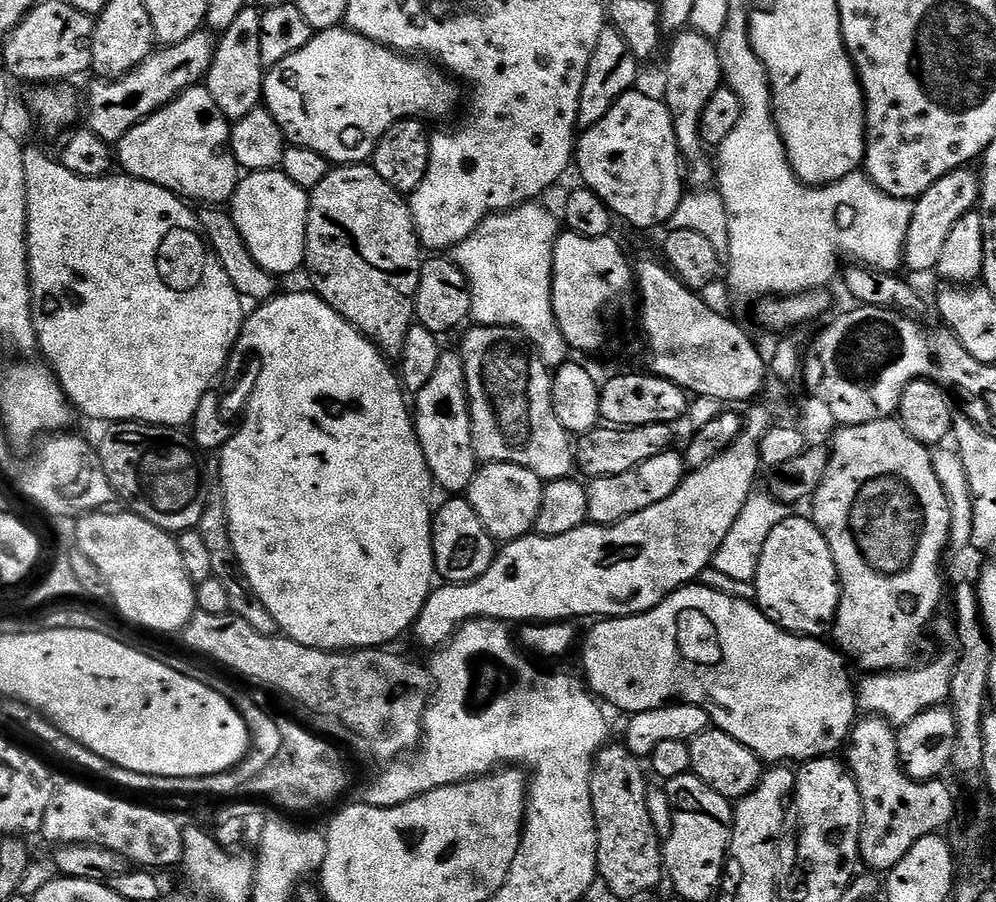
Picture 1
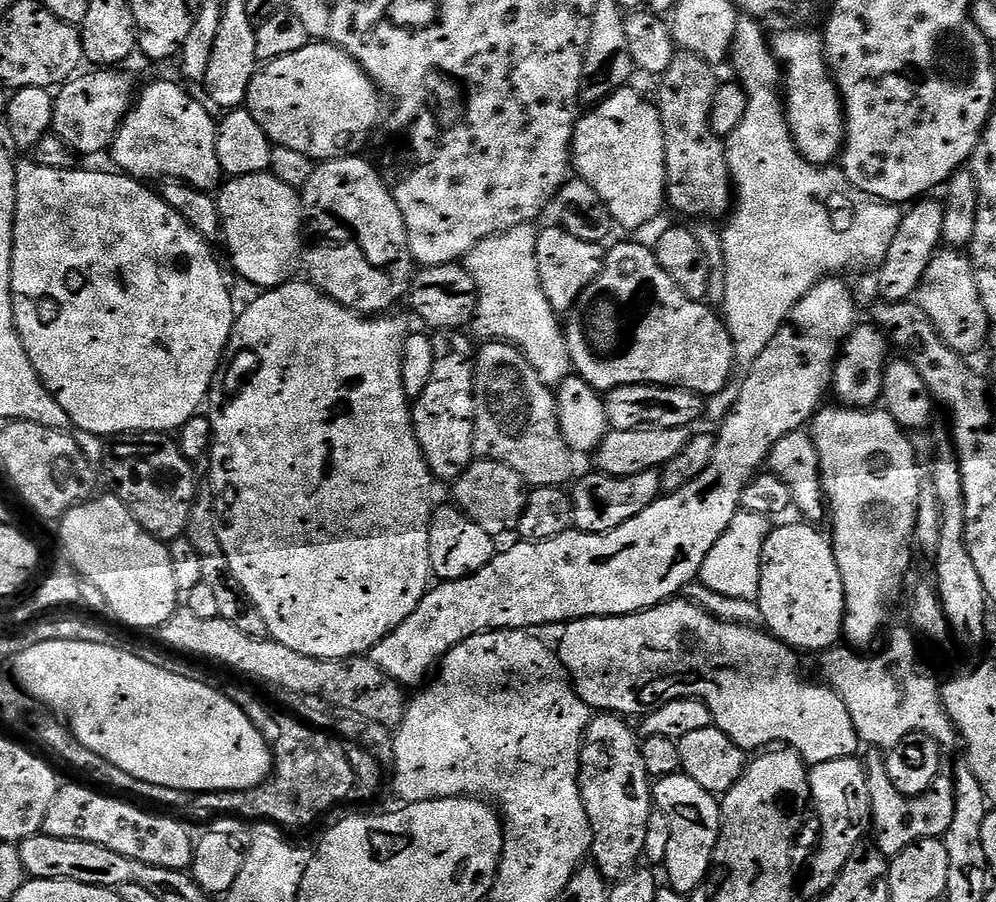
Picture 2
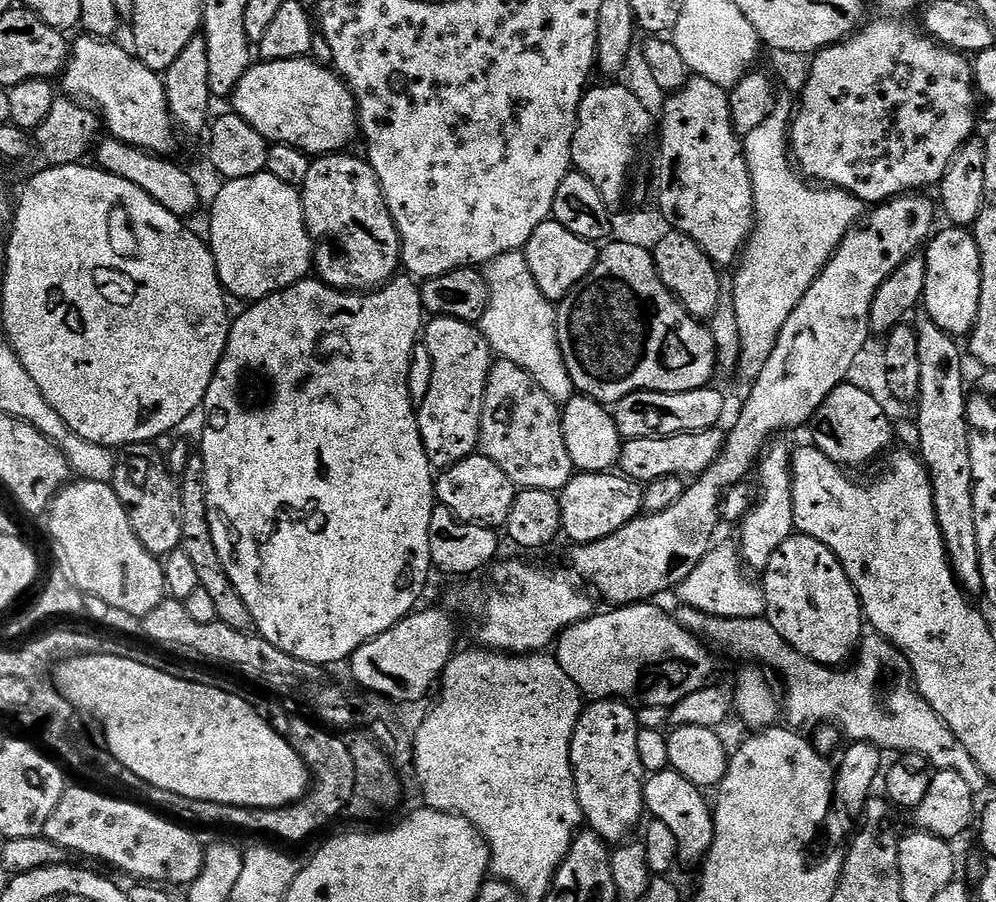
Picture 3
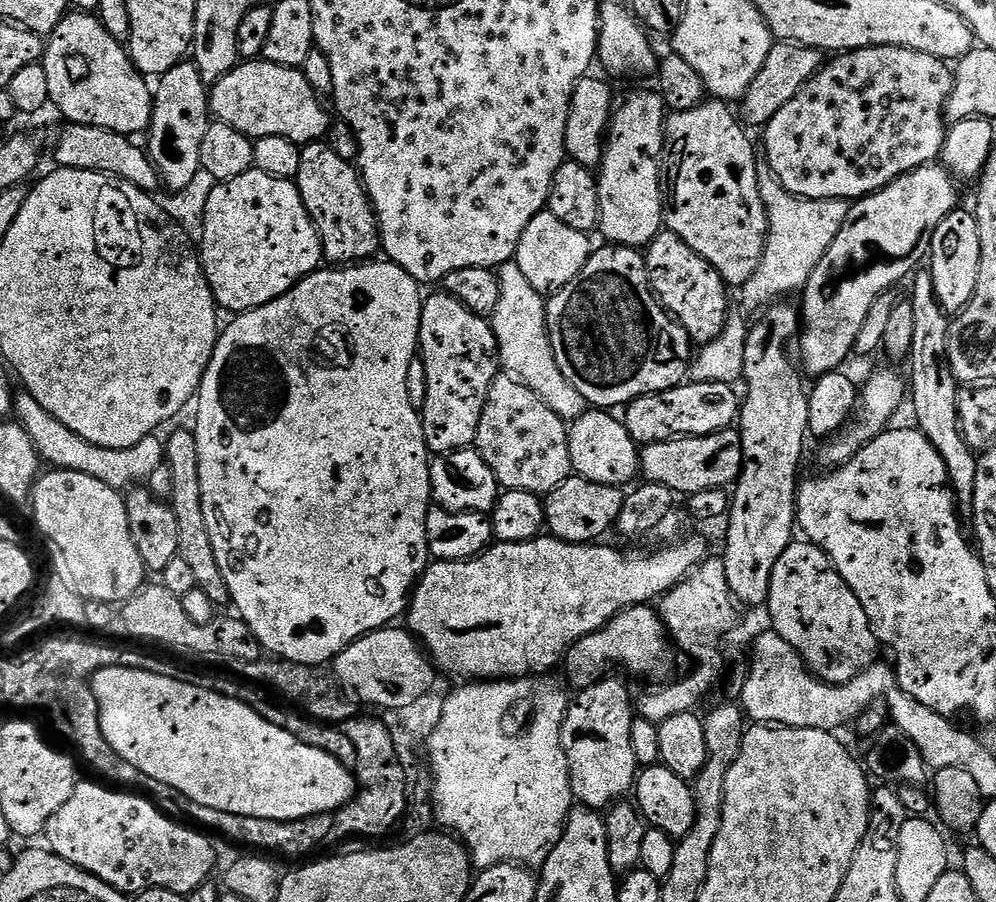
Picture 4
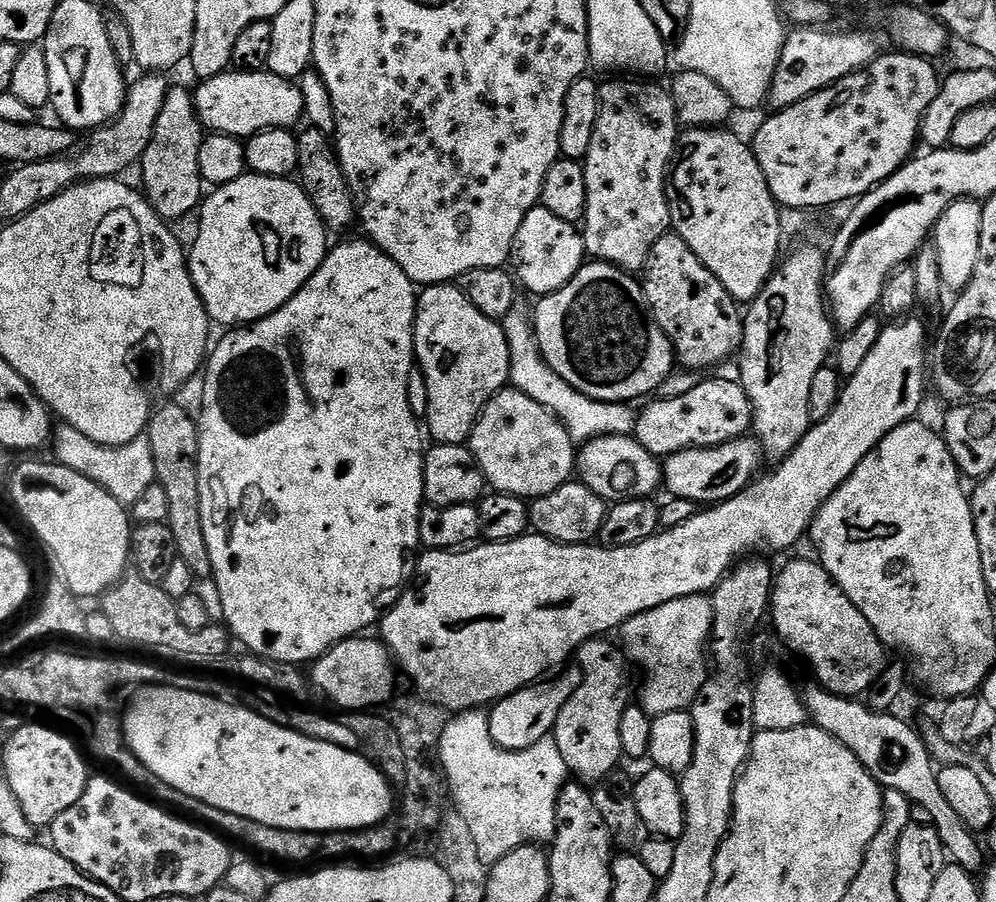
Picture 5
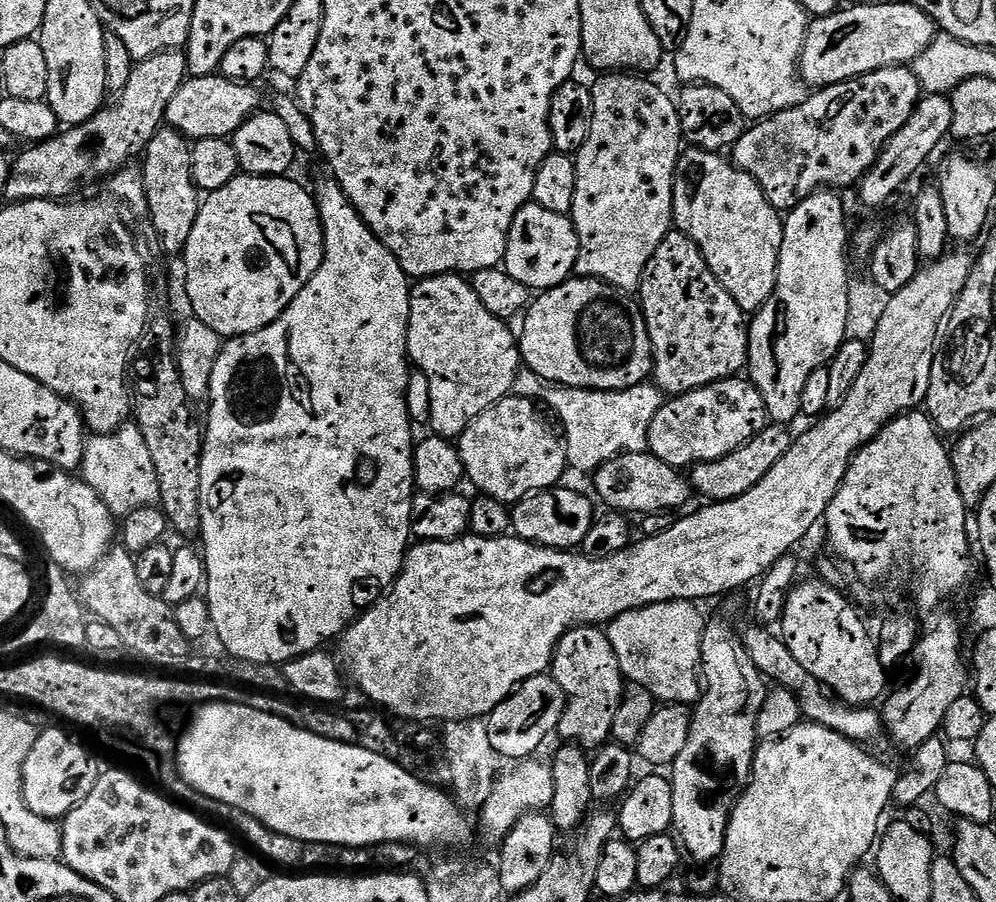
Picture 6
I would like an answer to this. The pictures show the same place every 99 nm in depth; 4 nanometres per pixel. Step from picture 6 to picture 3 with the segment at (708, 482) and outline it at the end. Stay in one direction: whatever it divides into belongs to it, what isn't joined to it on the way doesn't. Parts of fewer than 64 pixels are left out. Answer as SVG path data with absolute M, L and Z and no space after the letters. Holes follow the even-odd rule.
M719 427L701 432L683 432L677 436L651 436L624 440L620 446L619 471L637 482L655 481L663 476L699 478L720 456L725 433Z

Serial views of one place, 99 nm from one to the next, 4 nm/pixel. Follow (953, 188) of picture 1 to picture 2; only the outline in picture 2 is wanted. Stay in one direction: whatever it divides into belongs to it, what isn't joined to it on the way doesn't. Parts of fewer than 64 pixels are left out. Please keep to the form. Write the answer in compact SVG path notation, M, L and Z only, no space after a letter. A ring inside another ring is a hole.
M924 198L903 213L898 234L886 254L884 263L878 268L880 292L884 295L881 297L885 301L908 302L919 293L922 278L944 239L944 210L943 203L935 204L932 198Z

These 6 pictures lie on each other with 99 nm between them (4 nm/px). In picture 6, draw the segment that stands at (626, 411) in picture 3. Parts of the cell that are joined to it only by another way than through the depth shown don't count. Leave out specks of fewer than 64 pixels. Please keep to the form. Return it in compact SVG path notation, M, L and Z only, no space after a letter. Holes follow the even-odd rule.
M751 379L719 380L693 392L665 399L658 414L654 414L654 422L650 422L648 451L671 468L688 470L702 462L714 462L726 458L726 454L734 454L734 450L746 446L758 434L762 434L769 423L766 402L762 402L762 394L753 386Z

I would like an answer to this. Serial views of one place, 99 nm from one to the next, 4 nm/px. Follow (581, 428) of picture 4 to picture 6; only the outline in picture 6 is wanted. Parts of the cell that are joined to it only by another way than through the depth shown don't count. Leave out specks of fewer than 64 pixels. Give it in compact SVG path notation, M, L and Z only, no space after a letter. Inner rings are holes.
M623 452L604 465L597 468L594 473L596 479L596 492L605 504L605 509L613 513L631 514L637 512L637 517L654 515L656 512L675 513L690 496L690 484L684 480L677 469L671 468L651 452Z

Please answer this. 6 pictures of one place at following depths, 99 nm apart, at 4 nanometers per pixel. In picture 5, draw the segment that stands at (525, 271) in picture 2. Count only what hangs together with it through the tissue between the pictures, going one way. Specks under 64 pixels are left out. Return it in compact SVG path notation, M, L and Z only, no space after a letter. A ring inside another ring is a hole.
M523 307L513 308L503 320L506 342L510 346L510 374L511 387L522 394L534 398L542 407L550 411L564 424L573 442L587 442L595 436L627 436L635 429L637 413L631 412L631 407L624 406L619 410L610 410L610 405L601 400L592 400L586 394L574 390L570 382L566 382L544 361L540 348L536 344L536 329L531 315L522 310Z

